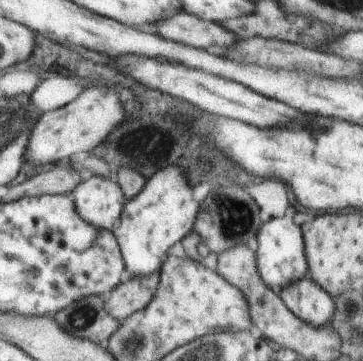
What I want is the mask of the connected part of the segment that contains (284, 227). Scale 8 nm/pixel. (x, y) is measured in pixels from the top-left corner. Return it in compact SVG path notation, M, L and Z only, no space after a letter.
M288 207L284 217L270 218L263 222L259 227L257 243L253 249L260 275L265 284L275 292L306 276L309 264L306 263L306 243L302 241L300 227L294 223L294 207Z

